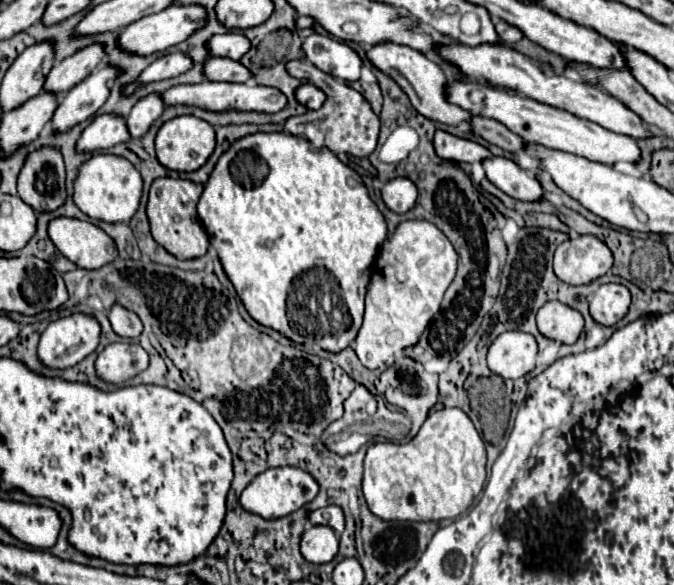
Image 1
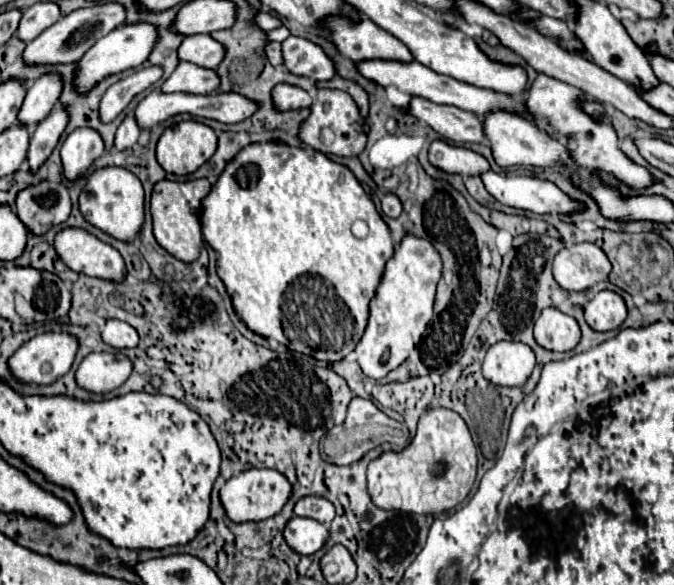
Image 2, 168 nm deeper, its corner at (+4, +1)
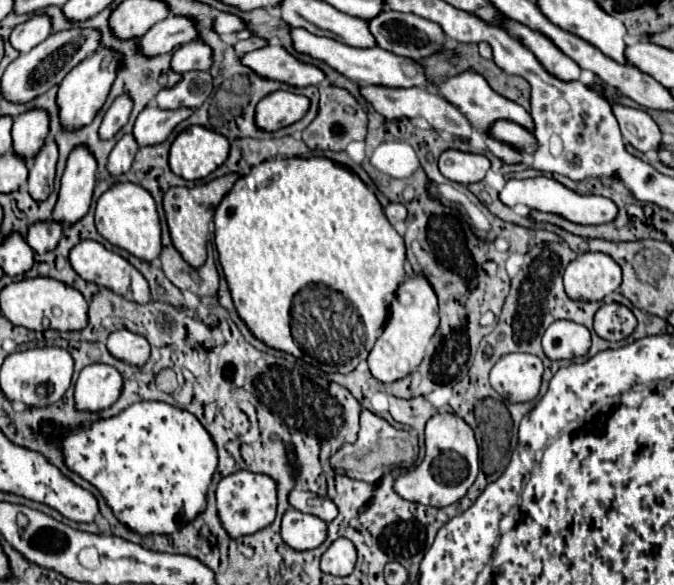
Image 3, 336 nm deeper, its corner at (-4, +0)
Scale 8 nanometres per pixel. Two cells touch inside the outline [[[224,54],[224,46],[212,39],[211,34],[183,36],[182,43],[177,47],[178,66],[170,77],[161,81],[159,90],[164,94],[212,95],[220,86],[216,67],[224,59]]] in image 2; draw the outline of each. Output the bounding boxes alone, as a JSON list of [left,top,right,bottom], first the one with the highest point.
[[177,34,224,70],[159,61,220,95]]

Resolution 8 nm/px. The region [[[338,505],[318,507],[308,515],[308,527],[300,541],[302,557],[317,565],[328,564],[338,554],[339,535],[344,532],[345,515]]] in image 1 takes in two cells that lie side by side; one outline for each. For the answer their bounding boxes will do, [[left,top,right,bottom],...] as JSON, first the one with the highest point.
[[308,505,345,536],[300,525,339,565]]

